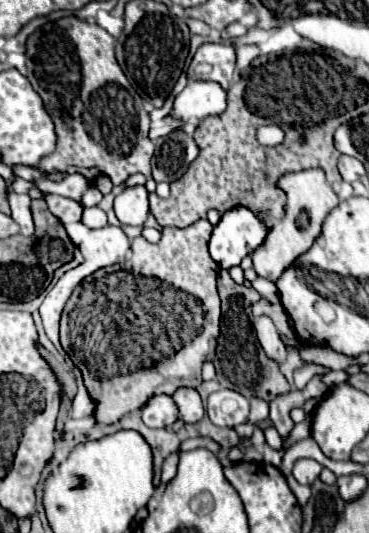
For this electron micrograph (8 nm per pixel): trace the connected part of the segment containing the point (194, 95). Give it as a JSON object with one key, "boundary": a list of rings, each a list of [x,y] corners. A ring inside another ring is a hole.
{"boundary":[[[192,80],[188,86],[174,98],[172,116],[182,118],[184,122],[196,122],[206,116],[222,114],[226,108],[226,90],[210,80]]]}

